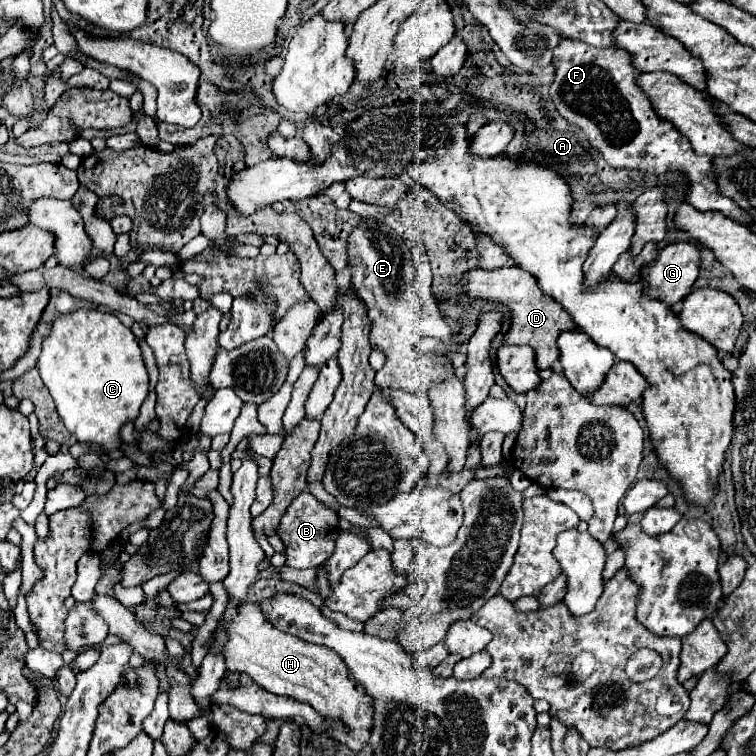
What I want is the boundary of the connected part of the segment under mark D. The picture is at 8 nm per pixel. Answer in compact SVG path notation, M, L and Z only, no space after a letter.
M505 267L495 271L473 269L459 279L457 287L465 287L465 297L469 303L485 299L485 301L497 301L511 309L511 327L509 327L509 333L505 333L503 343L533 347L537 369L551 367L551 363L559 357L559 349L555 343L559 333L575 327L571 315L553 297L545 295L539 289L537 279L533 279L533 275L521 267Z

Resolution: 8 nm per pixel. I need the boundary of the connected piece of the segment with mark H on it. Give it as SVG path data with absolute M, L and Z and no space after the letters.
M241 605L239 613L227 627L229 641L223 649L227 659L227 669L249 673L251 679L263 689L287 695L313 705L327 719L341 719L349 729L369 729L373 721L373 711L369 697L357 687L353 675L343 665L343 661L325 645L307 643L291 633L283 633L273 627L257 605Z

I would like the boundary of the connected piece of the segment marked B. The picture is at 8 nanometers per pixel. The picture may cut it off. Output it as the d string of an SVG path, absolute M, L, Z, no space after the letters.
M303 491L293 503L287 507L279 533L283 543L287 545L287 565L293 569L307 569L307 567L321 567L323 561L327 561L335 549L335 539L341 533L339 529L339 515L329 505L317 501L309 491Z

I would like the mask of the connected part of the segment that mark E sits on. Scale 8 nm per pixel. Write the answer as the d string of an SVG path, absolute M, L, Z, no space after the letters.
M363 219L361 227L357 227L357 231L353 231L353 235L349 235L349 267L353 269L353 287L357 291L357 295L361 297L361 301L367 307L367 317L371 321L371 345L373 349L379 349L381 353L385 353L385 365L377 371L377 385L391 385L409 393L417 393L417 391L429 391L431 387L435 387L437 383L445 381L451 373L451 365L445 357L437 355L437 353L427 353L421 355L417 351L417 343L421 339L421 331L417 329L415 319L419 319L419 311L421 311L421 303L419 297L411 291L413 285L413 255L411 255L411 247L389 227L385 227L381 223L381 219Z

